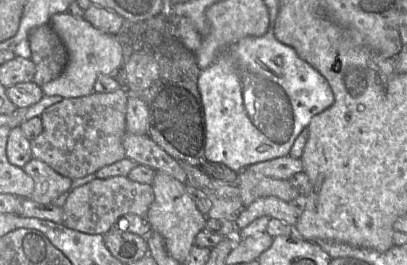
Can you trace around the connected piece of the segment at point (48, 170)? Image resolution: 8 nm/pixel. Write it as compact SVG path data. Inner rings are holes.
M36 158L22 168L34 181L34 191L30 199L40 204L51 204L72 189L73 180L65 177L48 164Z

